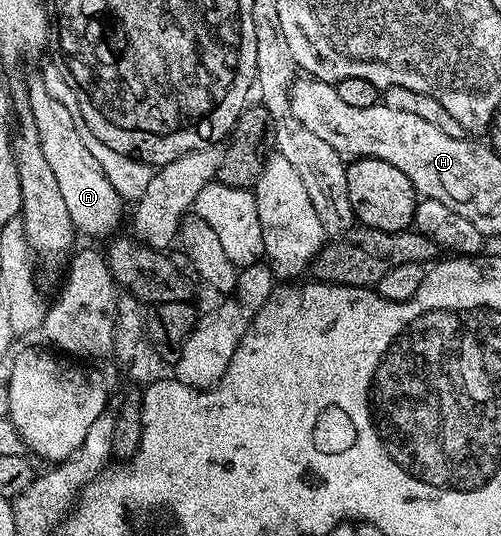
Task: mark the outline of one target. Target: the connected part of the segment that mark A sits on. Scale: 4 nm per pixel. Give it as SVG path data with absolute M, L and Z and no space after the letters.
M42 77L29 79L25 93L33 112L33 124L37 124L37 136L41 136L41 152L45 152L45 160L57 179L61 196L65 200L65 209L69 211L69 220L73 220L80 235L88 234L91 238L103 238L111 233L114 235L114 230L123 218L125 200L113 188L113 184L109 184L95 154L85 148L81 132L77 132L73 116L69 116L69 108L65 108L56 98L49 96L49 92L45 92Z

